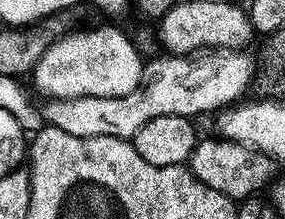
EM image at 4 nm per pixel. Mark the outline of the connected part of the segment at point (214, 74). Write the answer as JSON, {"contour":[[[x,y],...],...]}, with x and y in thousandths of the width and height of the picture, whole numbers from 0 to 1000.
{"contour":[[[730,224],[674,233],[663,251],[575,247],[575,269],[519,283],[502,311],[502,352],[488,384],[453,425],[411,443],[326,443],[302,434],[284,447],[175,457],[154,493],[154,548],[182,580],[228,594],[263,626],[411,626],[414,635],[470,639],[481,589],[495,571],[537,553],[537,534],[593,534],[596,525],[649,525],[688,534],[723,507],[744,516],[835,475],[853,425],[898,374],[902,311],[853,224]]]}

